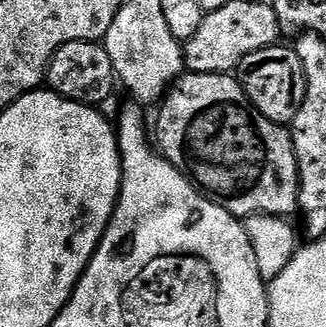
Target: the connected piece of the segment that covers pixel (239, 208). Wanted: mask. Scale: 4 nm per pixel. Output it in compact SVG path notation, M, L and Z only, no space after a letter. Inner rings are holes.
M186 73L179 78L178 82L170 88L165 99L160 104L162 112L158 115L158 143L161 154L174 167L178 168L183 175L187 176L191 183L197 185L203 192L209 193L214 202L220 204L224 210L239 217L251 215L277 215L290 217L290 214L299 210L298 206L298 162L294 152L294 143L290 139L290 132L281 123L274 123L268 117L264 117L252 105L252 101L244 93L241 83L233 74L213 75L212 73Z

